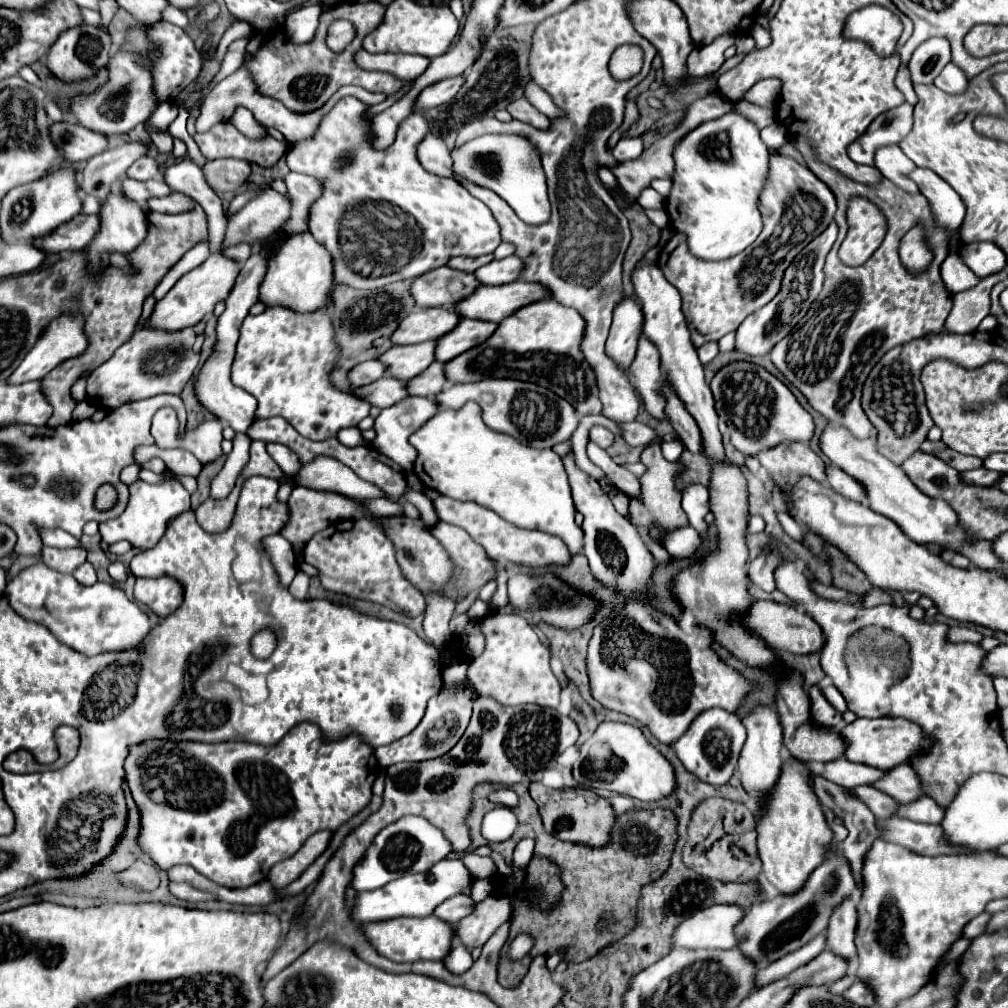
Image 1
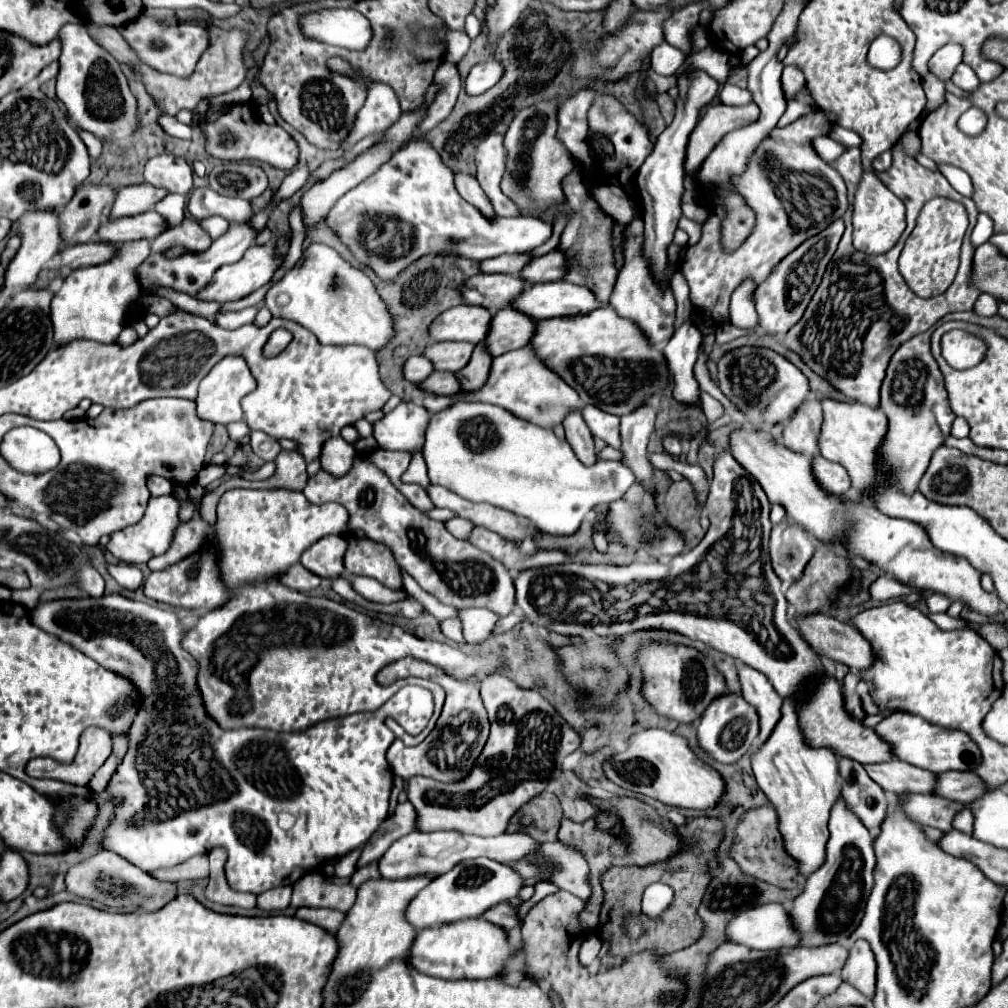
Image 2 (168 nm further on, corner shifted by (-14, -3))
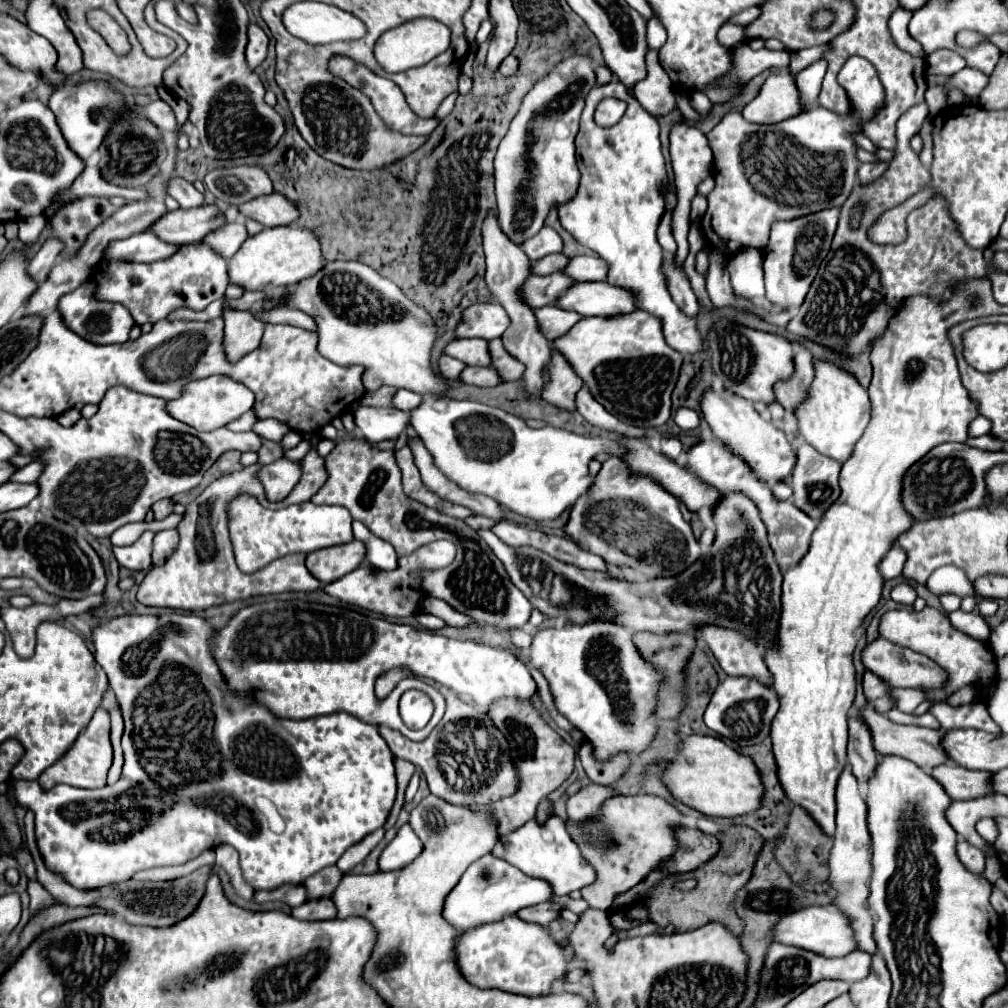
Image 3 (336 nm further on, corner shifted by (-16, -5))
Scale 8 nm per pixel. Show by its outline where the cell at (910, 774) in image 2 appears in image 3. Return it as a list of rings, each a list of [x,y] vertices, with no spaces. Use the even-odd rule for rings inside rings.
[[[946,763],[932,769],[932,777],[942,783],[952,799],[976,799],[984,795],[994,795],[992,773],[970,771],[956,763]]]

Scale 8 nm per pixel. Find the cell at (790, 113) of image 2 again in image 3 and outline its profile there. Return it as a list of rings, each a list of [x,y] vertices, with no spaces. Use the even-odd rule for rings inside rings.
[[[820,59],[812,67],[800,71],[798,77],[796,77],[796,85],[798,85],[800,93],[804,95],[802,101],[806,101],[806,109],[804,111],[808,111],[810,107],[816,107],[816,99],[818,99],[818,93],[820,93],[822,77],[826,73],[826,65],[828,65],[826,59]]]

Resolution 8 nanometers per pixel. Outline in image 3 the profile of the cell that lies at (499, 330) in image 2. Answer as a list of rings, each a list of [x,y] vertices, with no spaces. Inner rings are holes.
[[[550,305],[550,307],[536,309],[536,319],[544,337],[548,341],[554,341],[556,337],[562,337],[564,333],[568,333],[568,329],[572,329],[572,325],[576,325],[576,321],[580,321],[582,315]]]

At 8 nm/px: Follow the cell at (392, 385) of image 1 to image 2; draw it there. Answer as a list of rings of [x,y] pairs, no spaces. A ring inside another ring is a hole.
[[[434,371],[432,375],[428,375],[428,379],[418,383],[418,389],[426,391],[426,393],[434,393],[434,395],[454,395],[460,391],[460,385],[458,385],[458,379],[454,377],[454,373]]]

